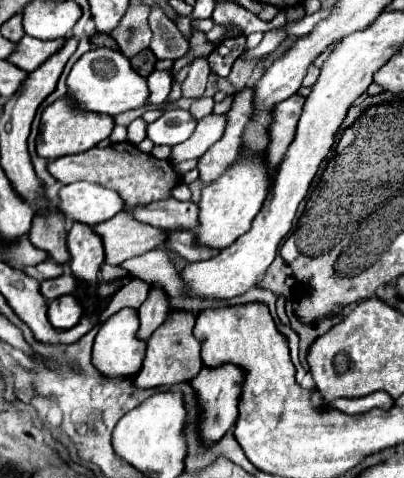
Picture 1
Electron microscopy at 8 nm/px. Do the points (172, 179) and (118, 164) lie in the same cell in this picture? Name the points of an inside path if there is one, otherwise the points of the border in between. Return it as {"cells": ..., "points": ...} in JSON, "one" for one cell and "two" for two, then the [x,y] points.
{"cells":"one","points":[[143,179]]}

